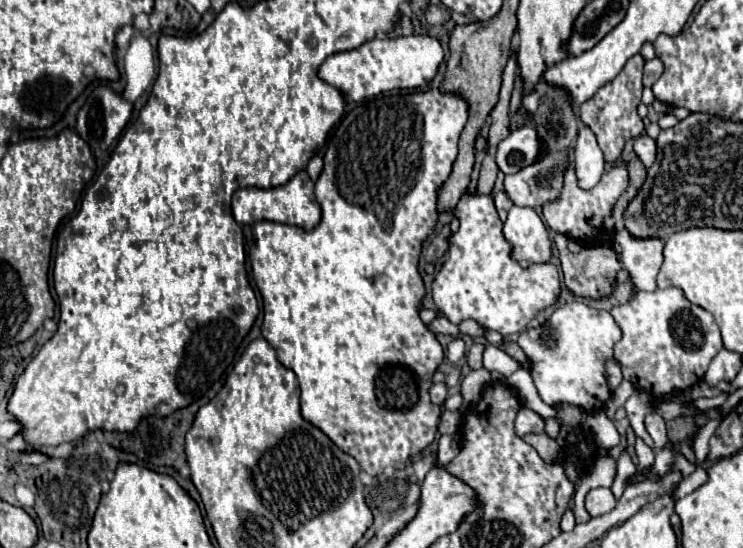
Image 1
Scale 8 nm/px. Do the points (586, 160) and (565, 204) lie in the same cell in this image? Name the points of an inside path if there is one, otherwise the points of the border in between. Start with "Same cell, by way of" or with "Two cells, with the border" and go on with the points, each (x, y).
Two cells, with the border (573, 162), (575, 164), (578, 183), (582, 189), (592, 189), (592, 187), (595, 187), (601, 181), (601, 178), (607, 169)

